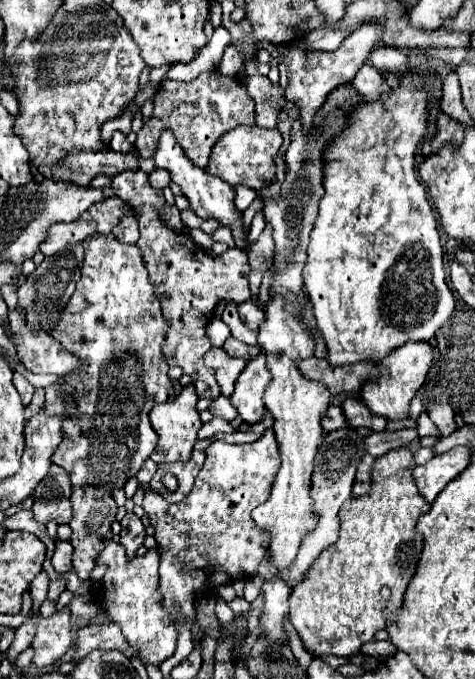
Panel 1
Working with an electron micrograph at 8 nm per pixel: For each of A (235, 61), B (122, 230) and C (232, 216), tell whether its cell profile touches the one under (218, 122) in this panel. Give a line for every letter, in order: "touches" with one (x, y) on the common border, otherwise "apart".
A: touches (225, 74)
B: apart
C: touches (178, 144)

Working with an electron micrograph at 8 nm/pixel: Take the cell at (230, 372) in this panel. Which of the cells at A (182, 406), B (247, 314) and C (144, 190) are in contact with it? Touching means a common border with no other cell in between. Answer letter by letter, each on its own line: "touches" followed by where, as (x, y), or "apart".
A: apart
B: apart
C: touches (213, 371)

